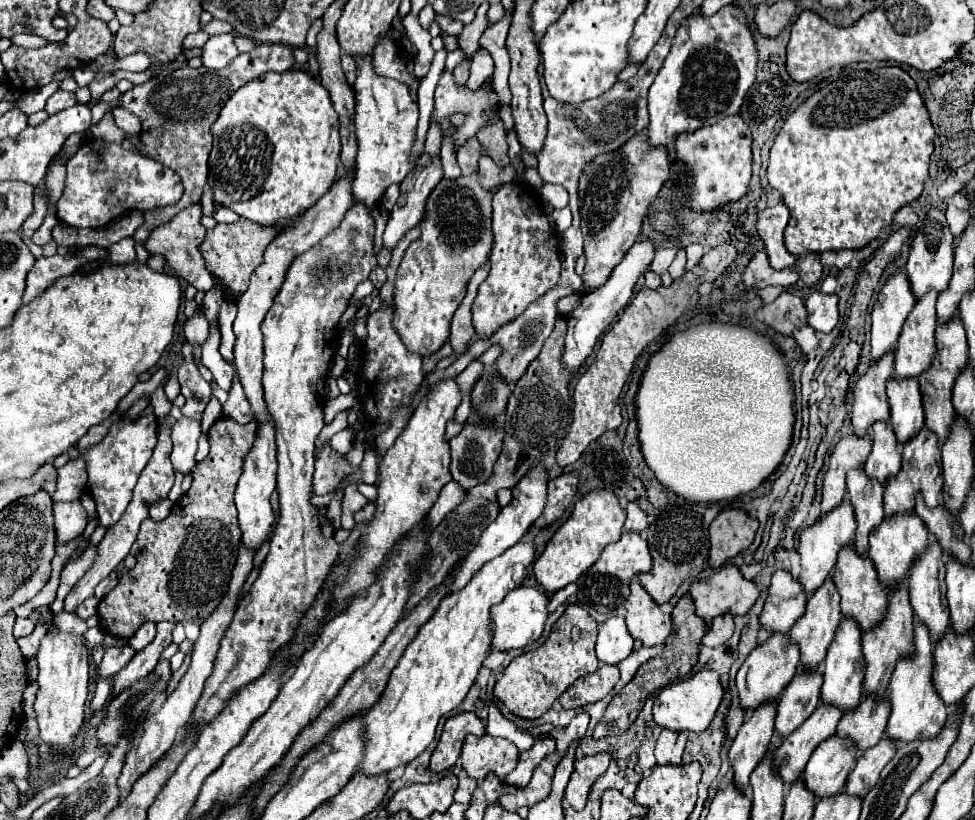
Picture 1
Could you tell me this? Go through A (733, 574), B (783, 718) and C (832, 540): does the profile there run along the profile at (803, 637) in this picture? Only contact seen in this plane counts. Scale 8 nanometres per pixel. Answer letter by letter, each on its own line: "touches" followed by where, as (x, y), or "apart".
A: apart
B: touches (809, 671)
C: touches (819, 587)

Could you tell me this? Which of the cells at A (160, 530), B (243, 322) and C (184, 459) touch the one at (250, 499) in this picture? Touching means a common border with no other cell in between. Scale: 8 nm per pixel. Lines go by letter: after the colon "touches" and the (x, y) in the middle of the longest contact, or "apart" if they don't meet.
A: touches (236, 486)
B: touches (264, 420)
C: apart

